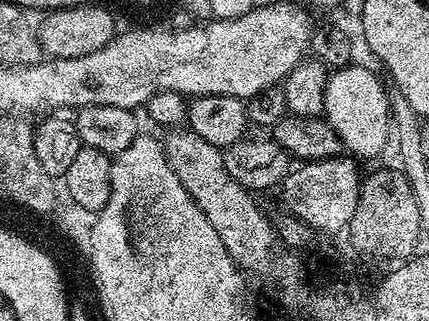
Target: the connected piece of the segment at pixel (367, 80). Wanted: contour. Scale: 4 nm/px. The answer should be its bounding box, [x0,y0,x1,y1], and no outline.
[323,63,391,159]

